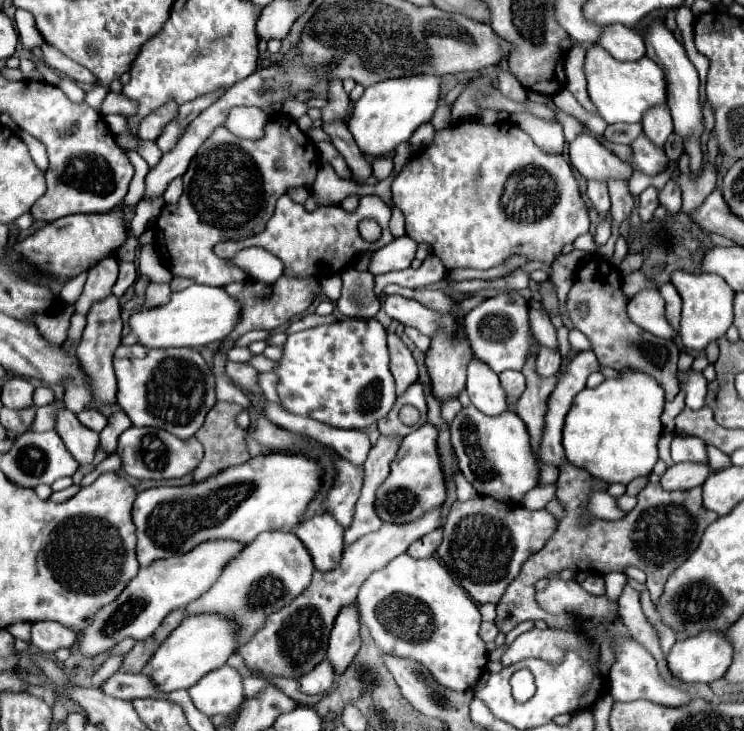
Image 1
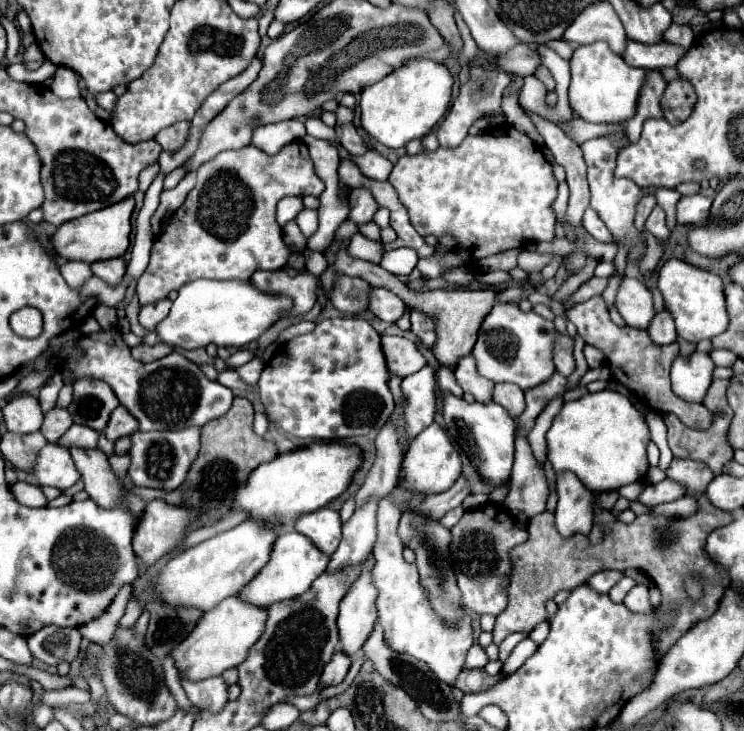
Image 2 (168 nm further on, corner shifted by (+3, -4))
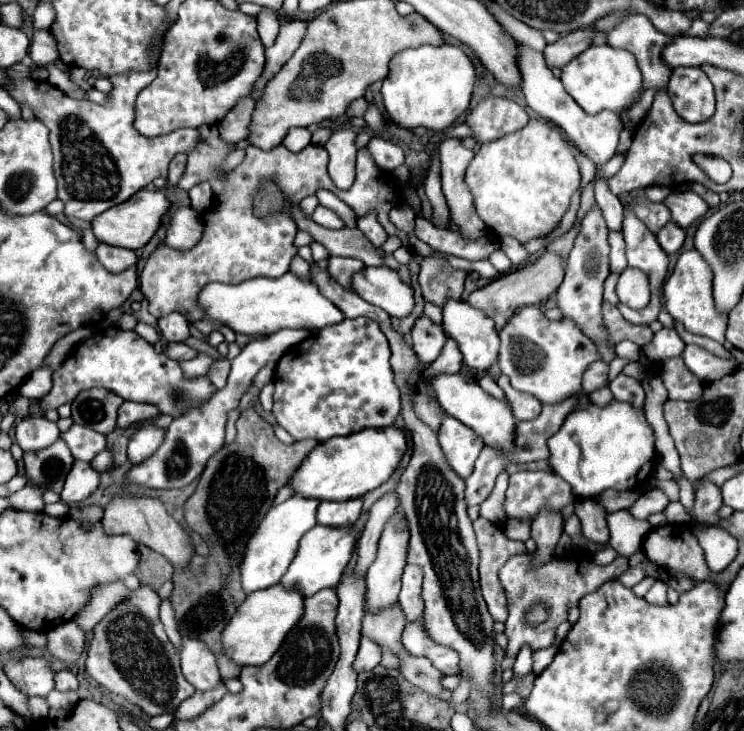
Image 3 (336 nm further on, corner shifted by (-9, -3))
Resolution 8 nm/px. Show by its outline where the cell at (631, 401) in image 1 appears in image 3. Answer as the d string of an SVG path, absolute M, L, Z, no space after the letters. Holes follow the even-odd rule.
M612 399L606 407L586 403L574 409L560 431L548 439L550 467L566 483L570 483L576 497L598 497L606 489L626 491L642 489L654 473L656 445L654 429L646 421L644 409L632 407L628 401Z

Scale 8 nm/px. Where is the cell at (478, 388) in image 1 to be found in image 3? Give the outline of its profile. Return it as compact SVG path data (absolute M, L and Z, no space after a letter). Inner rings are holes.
M448 301L448 305L444 305L444 323L442 325L456 339L470 373L474 373L476 377L486 375L498 357L498 345L500 345L498 333L494 329L494 321L490 317L486 317L484 313L480 313L478 309L470 309L470 305L464 301Z

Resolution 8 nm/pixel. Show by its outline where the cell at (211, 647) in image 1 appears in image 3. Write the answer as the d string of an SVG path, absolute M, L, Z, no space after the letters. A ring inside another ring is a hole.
M282 585L250 593L244 605L236 609L236 613L230 617L228 625L222 631L224 655L240 667L264 665L272 657L272 653L276 653L280 641L284 641L288 629L292 629L292 625L296 625L296 621L300 619L302 599L304 597L298 591L288 591Z

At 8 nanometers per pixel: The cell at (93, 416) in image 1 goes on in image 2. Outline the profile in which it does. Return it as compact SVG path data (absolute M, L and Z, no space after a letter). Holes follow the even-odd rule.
M74 424L68 428L64 436L60 436L56 444L66 446L66 448L94 448L98 444L98 432L90 430L88 426Z

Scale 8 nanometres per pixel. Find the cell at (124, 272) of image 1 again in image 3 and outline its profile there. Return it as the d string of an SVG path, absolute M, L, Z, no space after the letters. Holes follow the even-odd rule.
M98 245L96 249L98 261L110 271L110 273L120 273L136 265L136 253L130 249L120 249L112 245Z

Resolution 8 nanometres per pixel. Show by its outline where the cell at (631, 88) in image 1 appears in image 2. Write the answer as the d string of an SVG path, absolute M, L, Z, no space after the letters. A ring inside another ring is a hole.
M596 42L576 48L570 58L570 74L572 74L568 88L570 108L582 120L596 124L614 124L614 122L626 122L628 118L634 116L636 100L646 74L642 68L628 66L618 54L610 50L606 42Z

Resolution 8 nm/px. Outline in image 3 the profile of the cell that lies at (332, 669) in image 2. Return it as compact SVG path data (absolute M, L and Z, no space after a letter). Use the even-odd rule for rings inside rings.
M362 637L358 655L356 655L354 663L352 663L352 669L354 669L356 673L370 671L372 667L376 667L376 665L380 663L380 657L382 657L382 649L380 649L374 641L368 641L366 637Z

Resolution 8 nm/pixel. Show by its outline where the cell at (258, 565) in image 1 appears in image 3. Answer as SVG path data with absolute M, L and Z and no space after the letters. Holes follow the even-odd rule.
M366 515L362 519L358 519L356 525L352 525L352 527L342 527L342 529L324 527L324 525L312 527L300 539L296 557L290 563L286 575L282 577L280 583L286 589L298 589L304 597L314 595L316 591L320 591L324 587L336 587L340 577L342 577L342 571L346 569L346 565L350 561L350 553L352 553L352 547L356 543L356 539L358 539L358 531L364 529L364 521L366 521Z

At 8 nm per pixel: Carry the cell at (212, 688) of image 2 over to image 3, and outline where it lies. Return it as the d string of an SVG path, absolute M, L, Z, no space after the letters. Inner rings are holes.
M182 639L182 673L196 691L210 691L224 683L214 653L196 639Z

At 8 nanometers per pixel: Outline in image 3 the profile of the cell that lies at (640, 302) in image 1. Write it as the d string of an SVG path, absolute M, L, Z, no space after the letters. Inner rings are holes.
M626 267L622 271L616 291L620 301L626 303L630 309L644 309L652 299L648 277L640 269L632 267Z

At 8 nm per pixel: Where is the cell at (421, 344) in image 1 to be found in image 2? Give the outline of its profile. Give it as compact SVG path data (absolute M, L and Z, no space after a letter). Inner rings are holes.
M412 310L412 332L428 346L432 348L436 342L436 326L434 320L426 314L420 314L420 310Z

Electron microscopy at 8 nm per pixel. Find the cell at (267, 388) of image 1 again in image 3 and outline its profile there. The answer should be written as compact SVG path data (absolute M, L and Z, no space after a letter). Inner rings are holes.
M220 359L212 365L212 369L208 371L208 377L212 381L214 387L222 389L226 385L226 379L228 379L228 373L230 373L230 361L228 359Z

